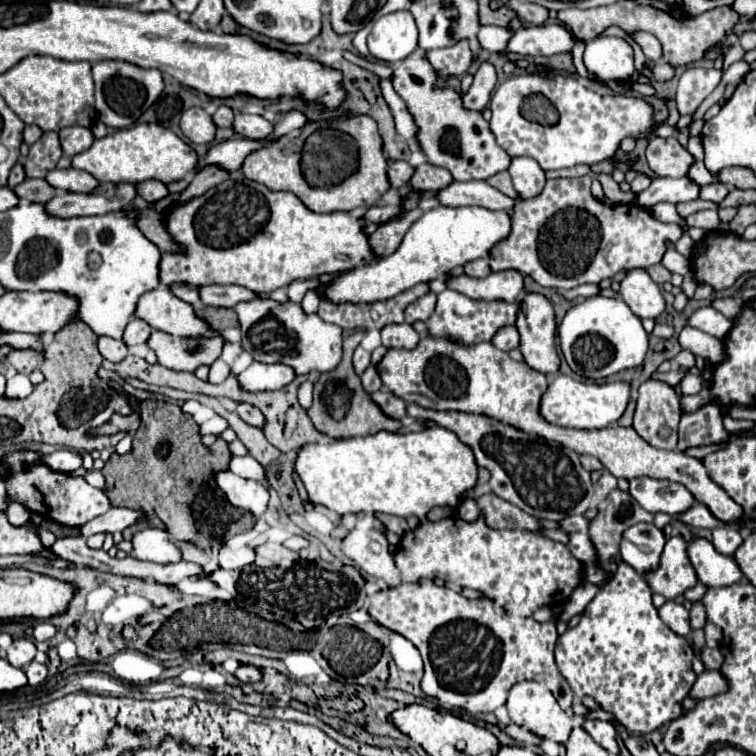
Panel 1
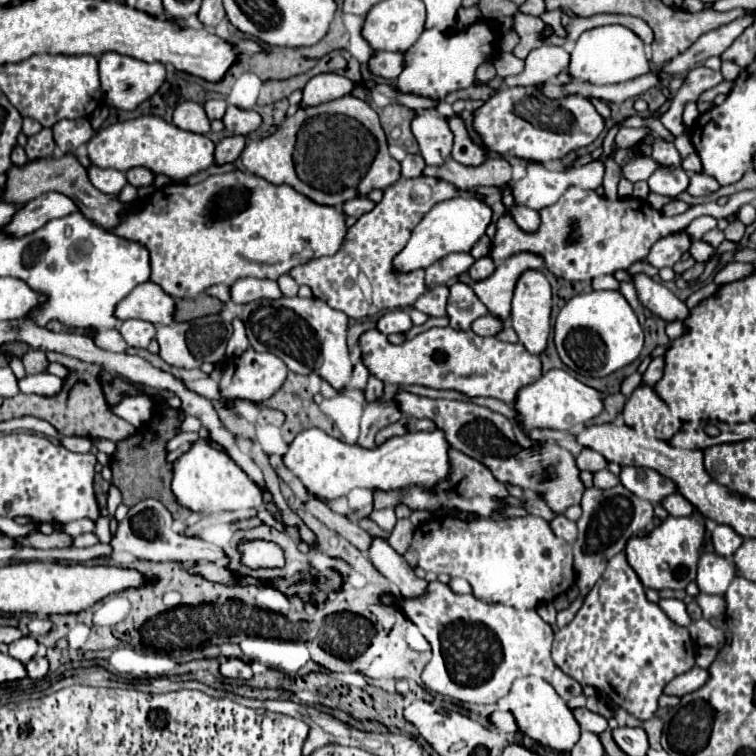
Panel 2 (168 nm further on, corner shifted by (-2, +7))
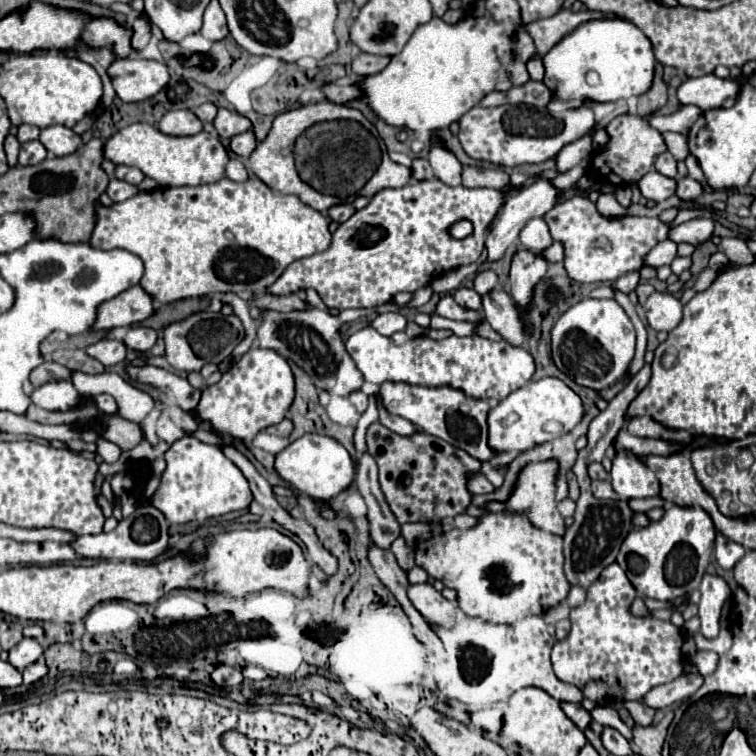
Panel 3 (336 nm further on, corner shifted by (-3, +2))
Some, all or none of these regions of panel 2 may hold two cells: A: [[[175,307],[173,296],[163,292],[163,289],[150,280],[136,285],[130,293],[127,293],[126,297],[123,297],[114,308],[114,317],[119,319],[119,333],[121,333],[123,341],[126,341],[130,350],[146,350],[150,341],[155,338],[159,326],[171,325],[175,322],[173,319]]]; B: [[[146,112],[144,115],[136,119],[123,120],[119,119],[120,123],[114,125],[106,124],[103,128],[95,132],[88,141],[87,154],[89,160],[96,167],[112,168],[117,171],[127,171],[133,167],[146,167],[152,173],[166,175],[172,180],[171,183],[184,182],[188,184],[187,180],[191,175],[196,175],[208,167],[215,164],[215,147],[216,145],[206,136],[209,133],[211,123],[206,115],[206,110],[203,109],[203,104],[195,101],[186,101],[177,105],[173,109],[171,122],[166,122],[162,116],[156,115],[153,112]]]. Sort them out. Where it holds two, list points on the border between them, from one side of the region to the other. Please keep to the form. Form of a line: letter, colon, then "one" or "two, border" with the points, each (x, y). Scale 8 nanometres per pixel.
A: two, border (120, 323), (128, 318), (141, 318), (148, 320), (157, 327)
B: two, border (170, 122), (179, 128), (205, 134)

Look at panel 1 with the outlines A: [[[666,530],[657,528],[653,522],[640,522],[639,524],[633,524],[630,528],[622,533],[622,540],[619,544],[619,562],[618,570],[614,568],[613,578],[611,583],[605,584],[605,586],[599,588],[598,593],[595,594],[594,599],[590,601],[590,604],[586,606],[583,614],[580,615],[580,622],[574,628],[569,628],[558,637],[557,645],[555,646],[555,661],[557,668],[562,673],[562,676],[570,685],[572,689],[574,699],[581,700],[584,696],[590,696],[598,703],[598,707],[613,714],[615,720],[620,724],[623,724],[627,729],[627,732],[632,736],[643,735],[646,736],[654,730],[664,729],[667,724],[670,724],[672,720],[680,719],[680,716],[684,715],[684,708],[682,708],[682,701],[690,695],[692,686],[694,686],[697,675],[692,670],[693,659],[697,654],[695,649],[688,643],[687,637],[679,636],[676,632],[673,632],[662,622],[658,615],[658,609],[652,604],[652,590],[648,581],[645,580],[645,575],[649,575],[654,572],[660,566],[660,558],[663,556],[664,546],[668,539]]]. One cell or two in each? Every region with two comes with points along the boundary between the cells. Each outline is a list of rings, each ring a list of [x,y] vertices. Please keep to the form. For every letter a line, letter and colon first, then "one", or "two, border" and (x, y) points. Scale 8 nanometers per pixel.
A: two, border (619, 562), (624, 561), (644, 577)

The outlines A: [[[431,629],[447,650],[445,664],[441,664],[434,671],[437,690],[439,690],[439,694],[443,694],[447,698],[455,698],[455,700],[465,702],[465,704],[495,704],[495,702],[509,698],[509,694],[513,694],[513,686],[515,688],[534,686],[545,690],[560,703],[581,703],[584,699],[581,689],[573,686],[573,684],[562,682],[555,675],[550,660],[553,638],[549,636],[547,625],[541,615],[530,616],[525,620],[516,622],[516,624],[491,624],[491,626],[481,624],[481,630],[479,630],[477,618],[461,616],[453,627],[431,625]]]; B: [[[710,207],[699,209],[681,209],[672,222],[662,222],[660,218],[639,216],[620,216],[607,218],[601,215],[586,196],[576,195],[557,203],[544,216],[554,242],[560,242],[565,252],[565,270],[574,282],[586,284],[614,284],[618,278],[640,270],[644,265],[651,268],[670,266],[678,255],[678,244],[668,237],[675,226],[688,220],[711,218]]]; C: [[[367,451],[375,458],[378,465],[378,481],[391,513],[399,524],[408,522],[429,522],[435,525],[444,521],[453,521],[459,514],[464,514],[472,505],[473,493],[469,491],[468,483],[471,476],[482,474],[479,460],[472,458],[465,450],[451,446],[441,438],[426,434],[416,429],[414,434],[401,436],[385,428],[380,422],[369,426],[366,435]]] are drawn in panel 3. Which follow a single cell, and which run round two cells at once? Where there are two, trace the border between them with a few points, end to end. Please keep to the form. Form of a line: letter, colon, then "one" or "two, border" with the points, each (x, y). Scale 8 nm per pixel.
A: one
B: two, border (667, 236), (659, 241), (643, 257), (643, 265)
C: one

